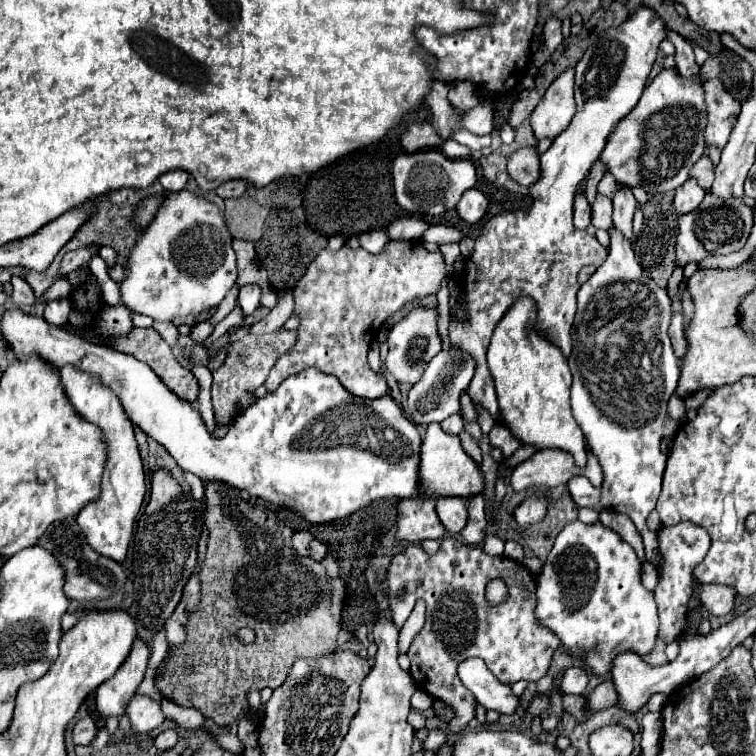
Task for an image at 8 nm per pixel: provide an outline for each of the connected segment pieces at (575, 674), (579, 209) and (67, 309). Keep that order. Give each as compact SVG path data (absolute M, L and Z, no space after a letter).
M569 667L565 669L563 673L563 681L561 681L561 691L563 693L573 693L573 695L579 695L585 691L587 687L587 673L581 669L581 667Z
M577 189L577 193L575 193L575 215L573 215L573 219L575 219L575 227L577 227L577 229L587 229L587 227L591 225L589 203L587 203L587 199L579 193L579 189Z
M57 299L45 305L43 319L47 319L47 323L51 325L65 325L69 313L71 313L71 303L67 299Z

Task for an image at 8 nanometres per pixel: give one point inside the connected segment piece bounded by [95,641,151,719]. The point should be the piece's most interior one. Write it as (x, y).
(111, 698)

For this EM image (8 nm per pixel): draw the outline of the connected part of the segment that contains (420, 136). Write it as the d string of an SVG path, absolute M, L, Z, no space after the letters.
M413 123L403 135L401 135L401 147L405 153L415 153L423 149L435 149L441 143L435 129L429 123Z

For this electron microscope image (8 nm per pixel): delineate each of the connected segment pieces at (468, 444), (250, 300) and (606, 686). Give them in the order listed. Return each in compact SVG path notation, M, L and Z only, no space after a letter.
M461 431L461 445L463 445L463 449L465 449L465 453L477 463L477 465L481 465L481 449L477 447L477 443L471 439L471 435L467 433L467 431Z
M245 285L239 289L239 305L243 309L245 315L253 313L257 307L259 307L259 295L261 295L261 289L259 285Z
M603 681L601 685L597 685L593 689L593 693L589 695L589 699L587 699L589 709L593 709L593 711L615 707L617 701L619 701L619 695L617 695L617 691L615 691L611 681Z

